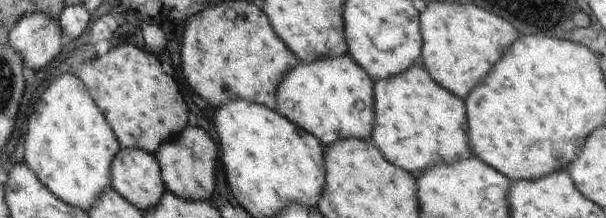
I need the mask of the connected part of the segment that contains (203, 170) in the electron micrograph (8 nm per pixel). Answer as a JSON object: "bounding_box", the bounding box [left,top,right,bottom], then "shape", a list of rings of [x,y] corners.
{"bounding_box":[155,126,219,200],"shape":[[[186,126],[178,137],[162,143],[155,153],[165,189],[183,200],[209,200],[215,188],[215,169],[219,162],[214,140],[199,126]]]}

